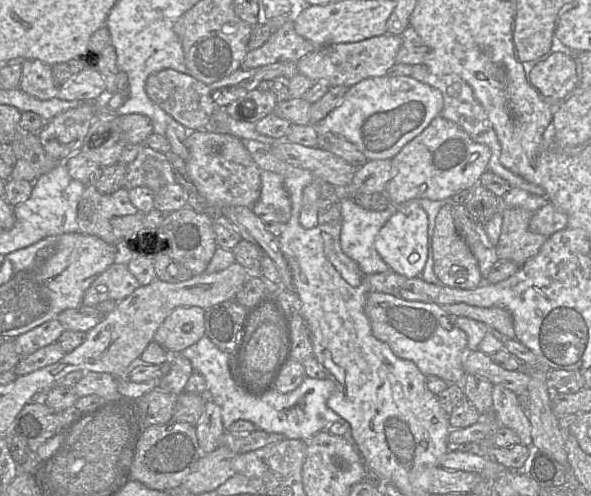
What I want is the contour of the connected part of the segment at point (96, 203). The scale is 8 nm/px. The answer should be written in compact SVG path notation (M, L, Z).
M87 186L77 208L79 232L96 236L115 247L118 238L112 231L111 219L137 212L138 209L131 203L125 187L113 194L101 194L95 186Z

